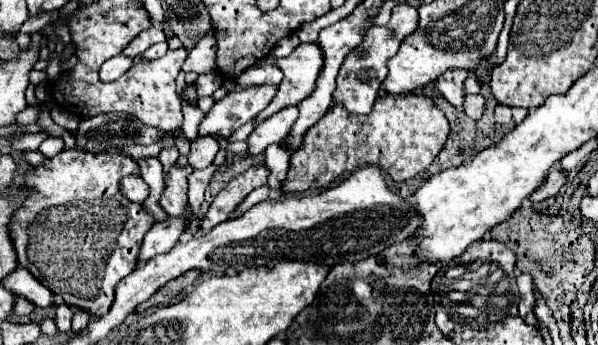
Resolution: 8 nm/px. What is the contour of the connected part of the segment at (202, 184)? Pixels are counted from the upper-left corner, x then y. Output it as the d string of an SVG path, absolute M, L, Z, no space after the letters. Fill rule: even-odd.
M219 150L217 158L215 158L215 164L211 164L211 166L205 168L205 170L195 170L195 172L189 176L189 202L191 202L191 206L193 206L193 212L199 210L201 202L203 202L203 196L205 196L205 188L207 188L207 184L209 184L209 180L211 180L211 174L215 172L217 164L223 162L223 160L225 160L225 150Z

